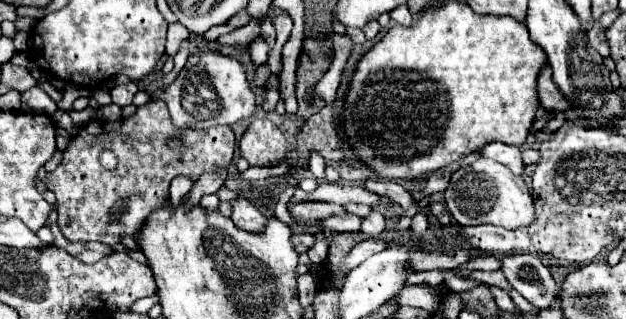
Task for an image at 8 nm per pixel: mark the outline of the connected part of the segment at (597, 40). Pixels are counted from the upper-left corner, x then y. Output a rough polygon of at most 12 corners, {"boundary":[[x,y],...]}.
{"boundary":[[599,21],[587,30],[587,38],[603,58],[609,56],[605,28]]}

